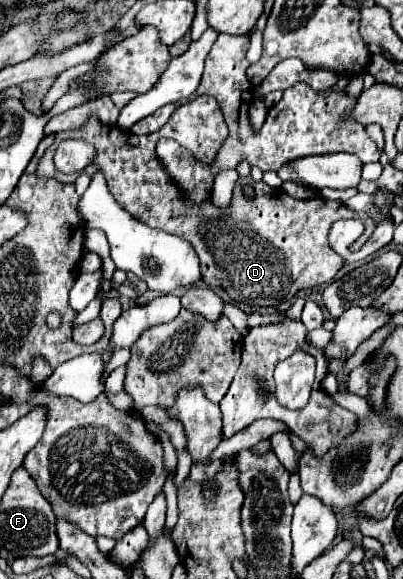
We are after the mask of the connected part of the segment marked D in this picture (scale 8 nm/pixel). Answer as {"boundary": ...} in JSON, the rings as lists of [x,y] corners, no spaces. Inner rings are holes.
{"boundary":[[[89,117],[87,123],[75,131],[75,135],[97,147],[97,161],[89,169],[85,169],[85,173],[89,177],[93,177],[93,173],[101,171],[105,175],[109,191],[113,193],[117,203],[127,213],[131,213],[137,221],[189,241],[193,245],[193,249],[199,253],[205,285],[207,287],[221,287],[231,297],[233,303],[245,303],[245,305],[253,305],[253,307],[255,305],[257,307],[273,307],[273,305],[277,307],[281,303],[293,301],[295,293],[299,289],[317,287],[317,285],[331,281],[337,275],[339,267],[343,265],[343,259],[327,243],[329,229],[337,219],[355,217],[365,223],[365,233],[359,237],[359,241],[355,245],[350,247],[352,251],[359,250],[373,233],[373,221],[365,213],[357,213],[357,211],[347,209],[341,201],[329,201],[323,197],[297,201],[297,199],[289,197],[283,189],[271,189],[263,181],[253,183],[249,177],[237,179],[231,205],[225,209],[215,207],[211,201],[205,201],[197,207],[185,205],[185,193],[173,183],[173,179],[169,177],[169,173],[165,171],[163,163],[159,161],[159,157],[155,153],[155,135],[141,135],[141,137],[135,135],[135,141],[133,141],[131,133],[119,129],[117,125],[115,125],[115,129],[111,125],[103,125],[97,117]],[[243,183],[251,183],[257,189],[255,199],[251,199],[251,201],[245,199],[245,195],[241,193]]]}

